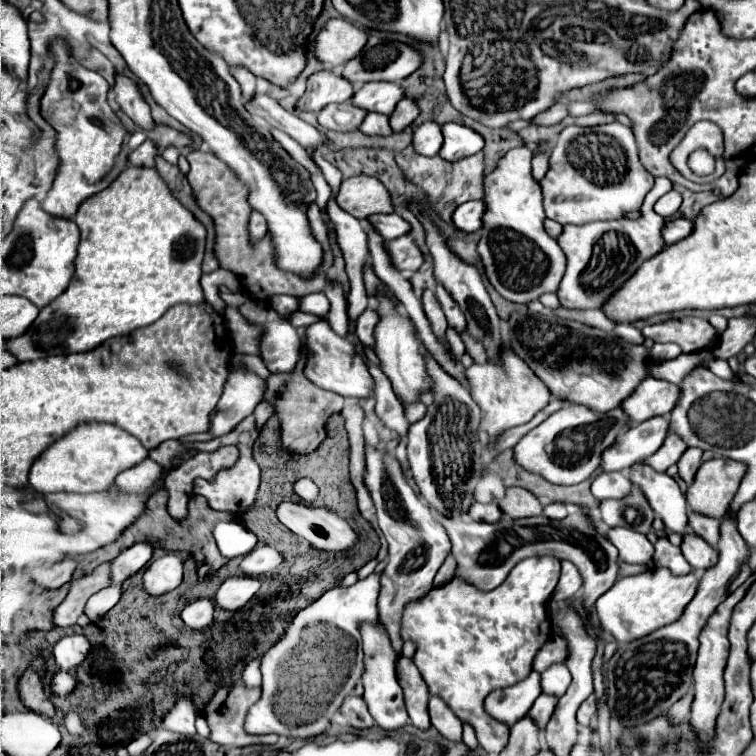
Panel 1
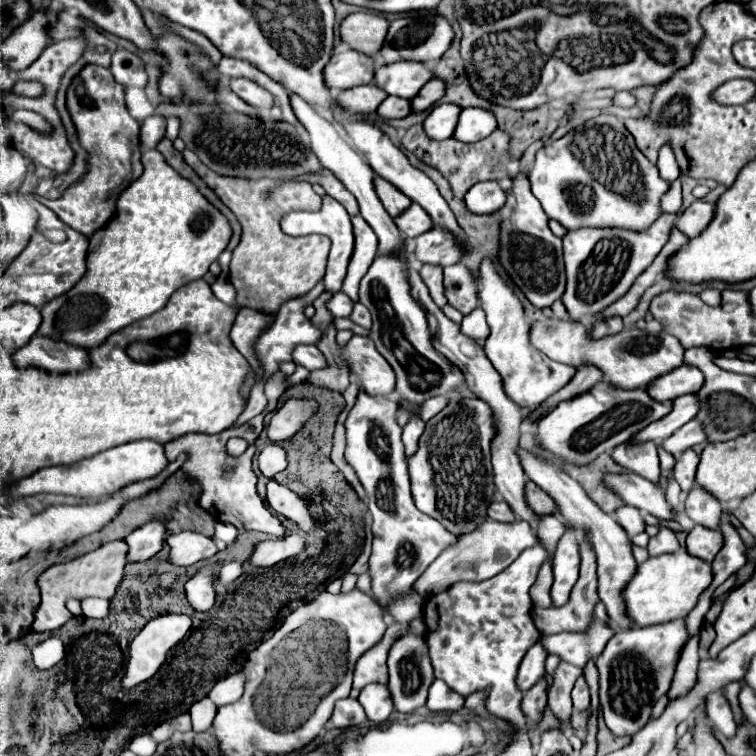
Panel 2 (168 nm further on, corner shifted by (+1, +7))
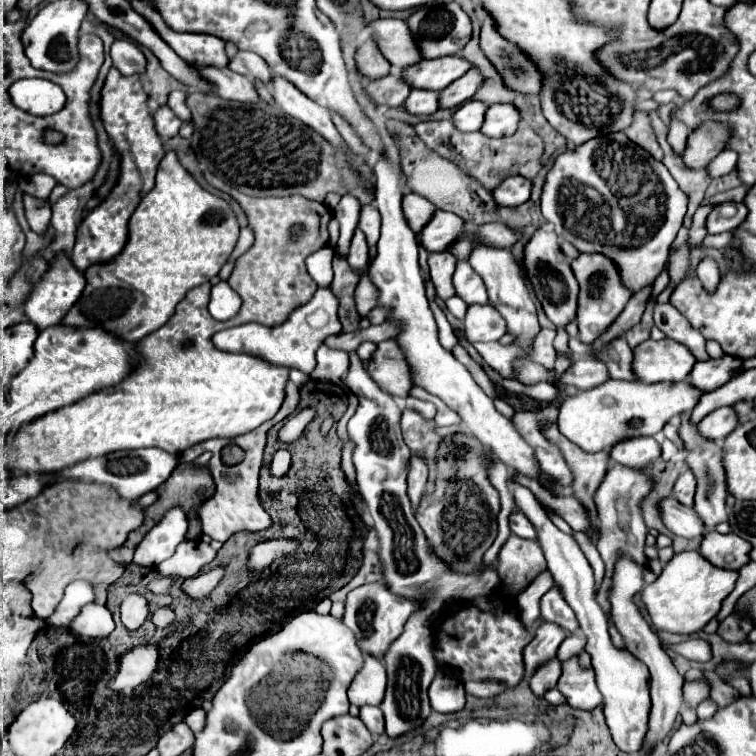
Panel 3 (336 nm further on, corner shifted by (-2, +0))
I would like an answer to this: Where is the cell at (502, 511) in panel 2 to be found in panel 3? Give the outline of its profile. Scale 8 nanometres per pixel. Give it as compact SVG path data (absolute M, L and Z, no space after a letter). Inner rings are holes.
M513 512L511 518L509 518L509 526L511 526L511 532L521 536L521 538L529 538L529 540L535 540L537 538L537 530L535 526L527 520L525 514L521 512Z

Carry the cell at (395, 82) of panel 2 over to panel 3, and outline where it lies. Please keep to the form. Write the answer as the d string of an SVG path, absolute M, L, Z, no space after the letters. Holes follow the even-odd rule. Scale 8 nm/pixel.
M443 56L435 60L423 60L403 72L403 78L411 82L411 86L423 86L423 90L443 90L453 80L461 78L467 70L471 70L471 62L463 56Z

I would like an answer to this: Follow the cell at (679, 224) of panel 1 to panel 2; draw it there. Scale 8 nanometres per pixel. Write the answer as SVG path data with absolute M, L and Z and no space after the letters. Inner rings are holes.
M694 201L686 211L682 211L676 219L676 227L684 231L686 237L696 237L704 227L712 221L712 211L714 203L704 203L704 201Z

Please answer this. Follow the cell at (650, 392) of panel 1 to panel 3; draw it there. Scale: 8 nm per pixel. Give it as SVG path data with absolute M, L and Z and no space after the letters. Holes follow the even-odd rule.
M725 354L721 358L709 358L705 362L697 362L693 372L689 374L689 380L695 382L695 386L699 386L703 392L711 392L729 382L733 374L741 368L743 368L741 358Z

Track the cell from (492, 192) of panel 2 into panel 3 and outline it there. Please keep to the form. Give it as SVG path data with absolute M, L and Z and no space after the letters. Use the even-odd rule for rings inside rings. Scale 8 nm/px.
M511 176L507 178L497 190L493 190L493 196L499 206L519 206L529 200L531 196L531 180L525 176Z

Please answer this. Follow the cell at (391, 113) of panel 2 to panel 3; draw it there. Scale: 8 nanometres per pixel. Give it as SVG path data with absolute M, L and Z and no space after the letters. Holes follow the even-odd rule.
M411 90L405 108L409 114L433 114L435 110L439 110L439 92Z

